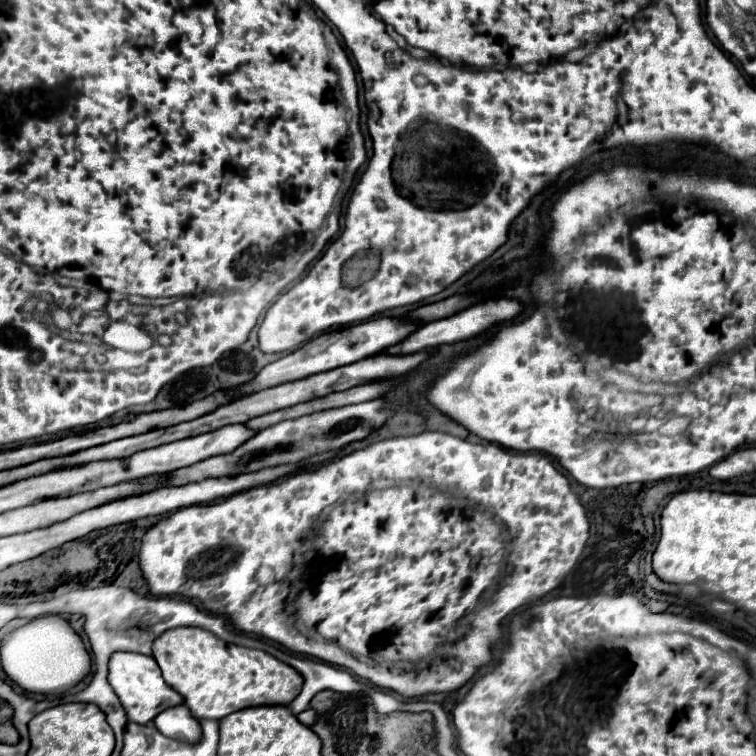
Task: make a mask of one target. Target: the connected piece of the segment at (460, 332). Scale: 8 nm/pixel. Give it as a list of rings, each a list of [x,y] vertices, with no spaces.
[[[501,298],[501,300],[489,300],[489,302],[479,302],[473,304],[445,320],[439,322],[429,322],[417,328],[417,332],[413,332],[411,336],[407,336],[405,340],[401,340],[399,344],[385,348],[383,354],[391,354],[391,356],[399,356],[399,354],[415,354],[415,352],[423,352],[429,348],[435,348],[439,344],[449,344],[449,342],[461,342],[461,340],[471,340],[475,336],[479,336],[481,332],[485,332],[487,328],[491,328],[497,322],[505,322],[515,318],[521,312],[521,304],[517,300],[509,300],[509,298]]]

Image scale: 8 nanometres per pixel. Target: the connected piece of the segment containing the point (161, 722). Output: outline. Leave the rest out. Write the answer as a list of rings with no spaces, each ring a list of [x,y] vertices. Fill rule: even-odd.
[[[185,704],[167,708],[153,720],[153,724],[157,726],[157,730],[161,734],[175,738],[175,740],[197,742],[201,738],[199,720],[191,716],[191,712],[189,712],[189,708],[185,708]]]

